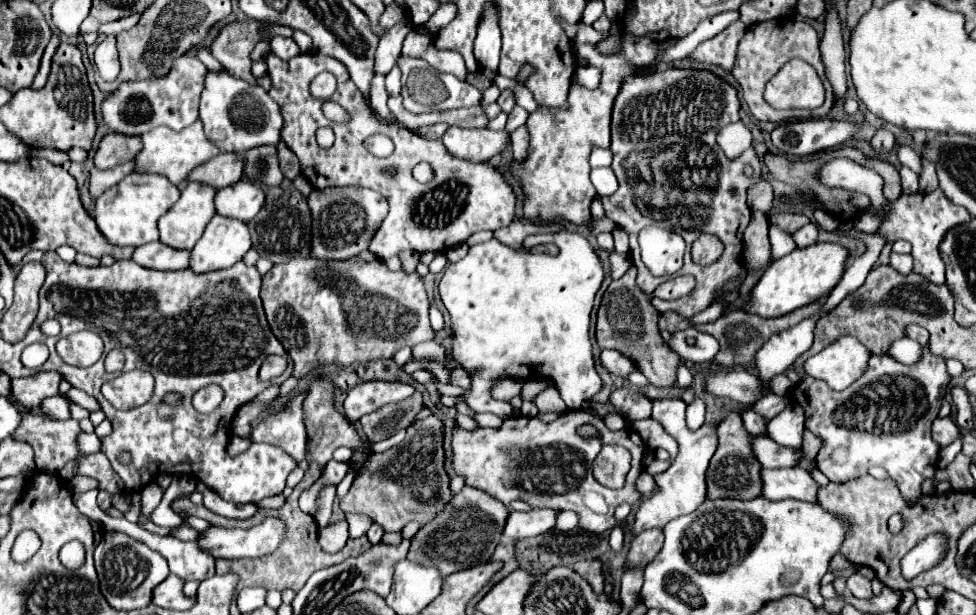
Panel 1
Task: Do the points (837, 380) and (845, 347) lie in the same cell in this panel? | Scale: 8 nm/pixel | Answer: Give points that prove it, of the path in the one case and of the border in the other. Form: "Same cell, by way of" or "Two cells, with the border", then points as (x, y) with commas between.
Same cell, by way of (845, 364)

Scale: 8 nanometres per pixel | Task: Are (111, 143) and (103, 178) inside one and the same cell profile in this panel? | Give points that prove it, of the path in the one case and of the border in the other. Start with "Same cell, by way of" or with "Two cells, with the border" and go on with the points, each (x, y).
Two cells, with the border (94, 167), (96, 167), (98, 170), (109, 170), (114, 168), (114, 166), (119, 166), (125, 164), (126, 162), (129, 162), (130, 160), (135, 159)

